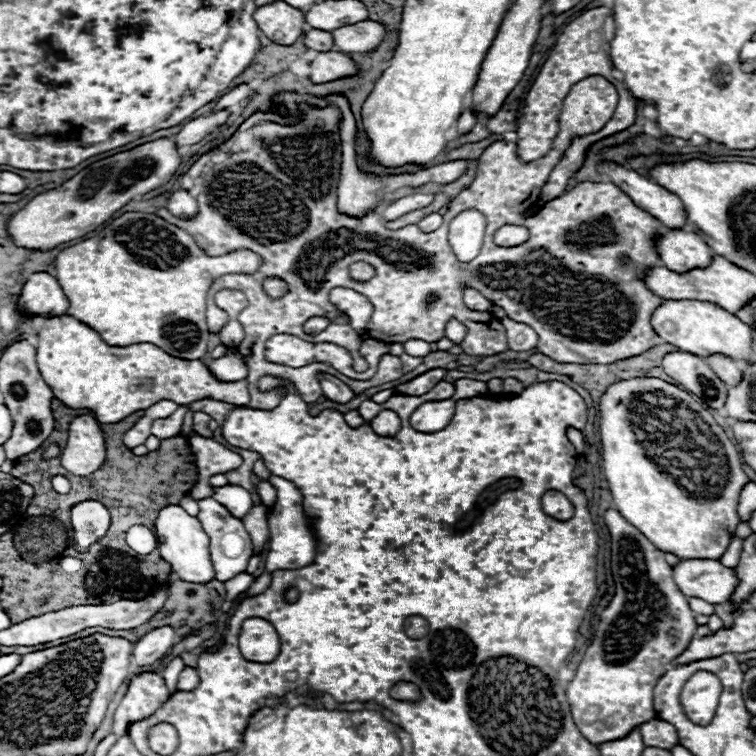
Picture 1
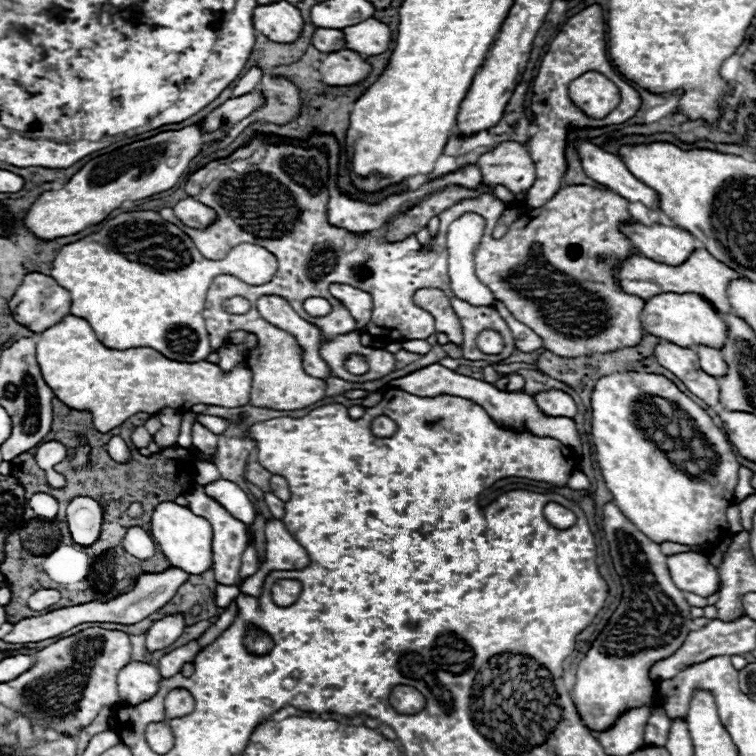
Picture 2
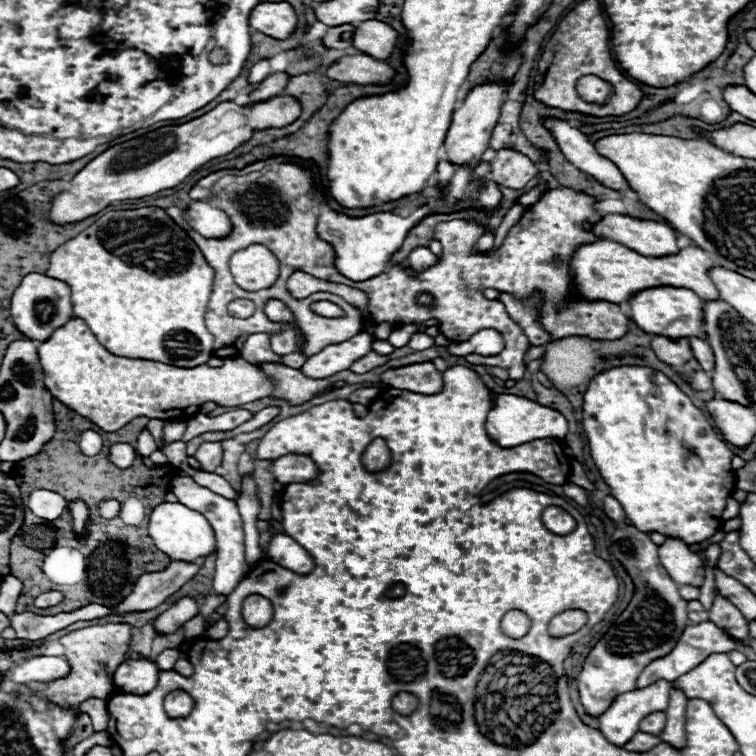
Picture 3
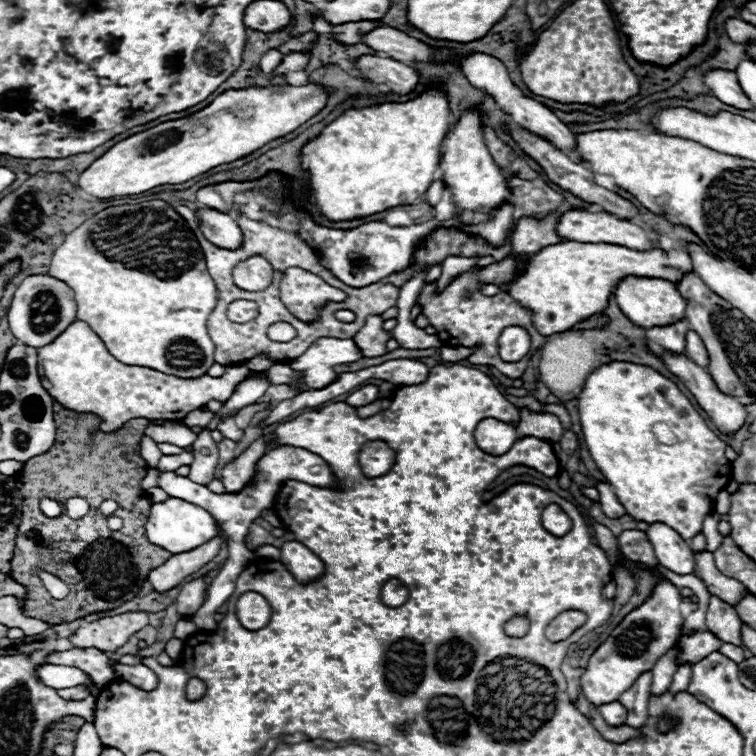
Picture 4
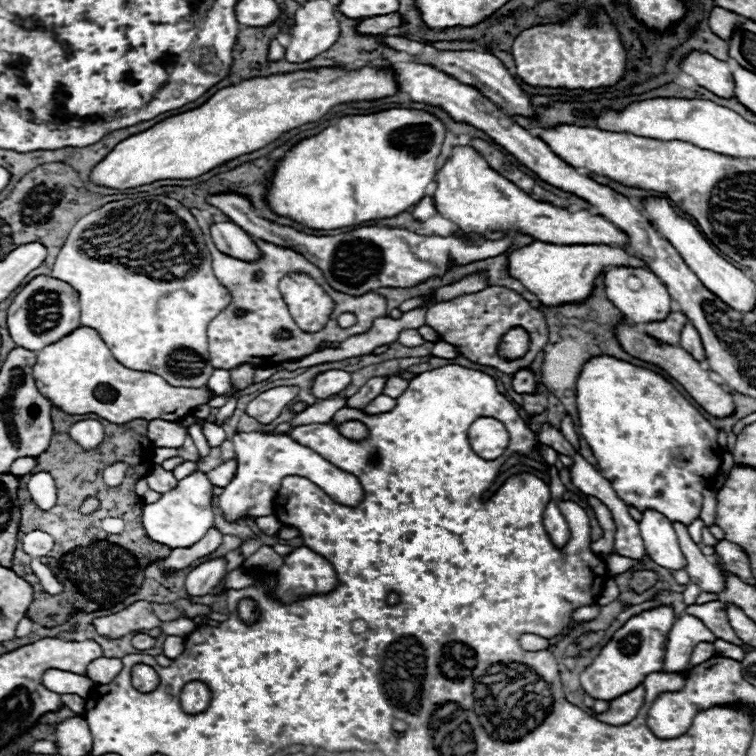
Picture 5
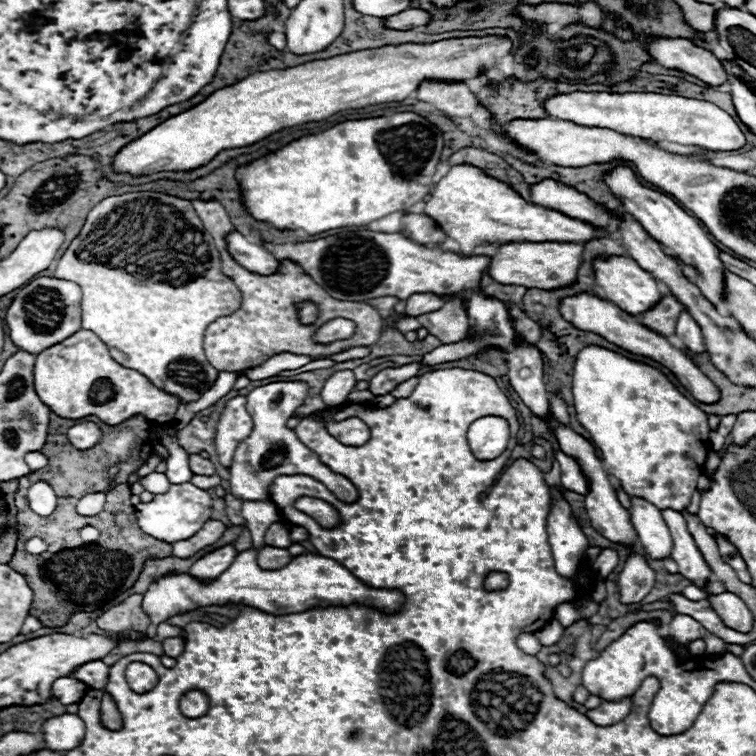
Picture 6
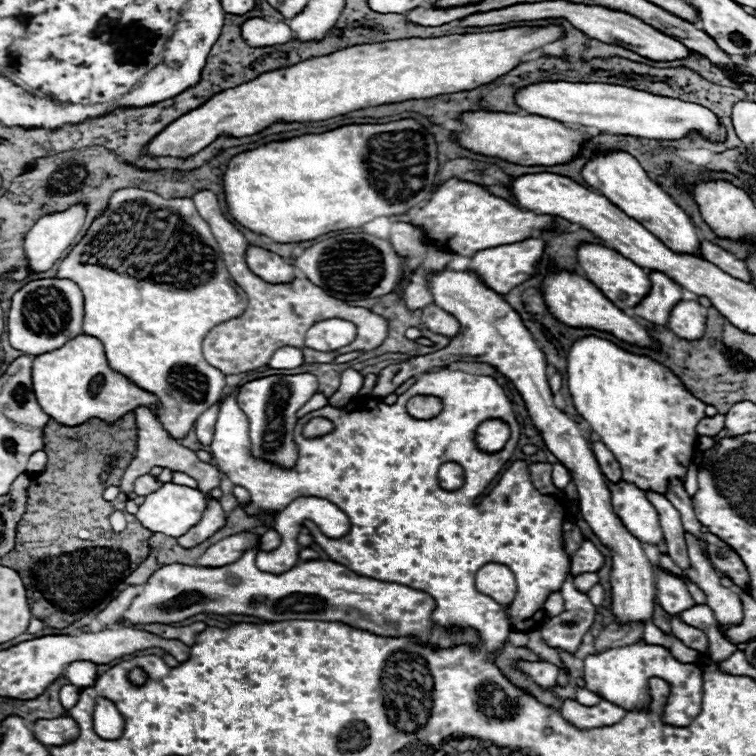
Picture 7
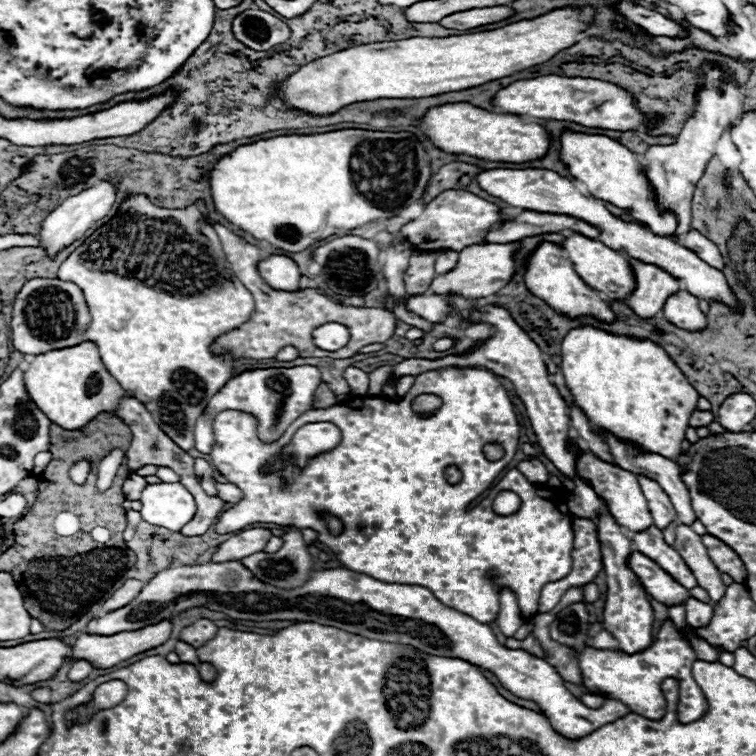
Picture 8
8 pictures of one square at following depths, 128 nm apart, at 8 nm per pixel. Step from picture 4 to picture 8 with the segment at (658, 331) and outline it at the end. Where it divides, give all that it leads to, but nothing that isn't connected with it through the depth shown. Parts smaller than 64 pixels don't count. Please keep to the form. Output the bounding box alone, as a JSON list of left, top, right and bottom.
[628,258,680,318]

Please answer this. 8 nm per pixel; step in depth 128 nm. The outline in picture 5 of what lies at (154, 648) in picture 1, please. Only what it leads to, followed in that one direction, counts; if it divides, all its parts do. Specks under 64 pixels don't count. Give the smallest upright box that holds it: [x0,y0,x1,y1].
[186,558,226,596]

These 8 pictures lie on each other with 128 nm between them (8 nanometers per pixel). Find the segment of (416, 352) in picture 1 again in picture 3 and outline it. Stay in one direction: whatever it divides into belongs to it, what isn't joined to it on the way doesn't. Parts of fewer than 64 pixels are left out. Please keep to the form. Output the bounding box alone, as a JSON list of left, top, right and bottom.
[408,332,434,352]

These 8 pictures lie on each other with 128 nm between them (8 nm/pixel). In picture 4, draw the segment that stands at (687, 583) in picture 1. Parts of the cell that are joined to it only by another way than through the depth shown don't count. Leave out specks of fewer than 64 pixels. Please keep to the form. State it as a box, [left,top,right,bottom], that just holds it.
[646,522,696,574]

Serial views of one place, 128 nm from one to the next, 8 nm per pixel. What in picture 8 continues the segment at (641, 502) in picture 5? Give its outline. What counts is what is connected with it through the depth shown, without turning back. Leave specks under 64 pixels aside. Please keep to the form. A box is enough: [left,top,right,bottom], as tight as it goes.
[560,326,700,460]

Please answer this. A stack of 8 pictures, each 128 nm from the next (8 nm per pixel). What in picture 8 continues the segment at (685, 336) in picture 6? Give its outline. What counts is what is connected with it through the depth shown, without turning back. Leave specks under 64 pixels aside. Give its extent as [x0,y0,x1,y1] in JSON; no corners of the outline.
[662,290,706,330]

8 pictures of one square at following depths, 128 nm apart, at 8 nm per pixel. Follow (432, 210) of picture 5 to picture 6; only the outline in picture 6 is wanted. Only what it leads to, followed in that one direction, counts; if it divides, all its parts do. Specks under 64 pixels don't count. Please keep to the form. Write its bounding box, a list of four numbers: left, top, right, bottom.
[404,214,446,244]

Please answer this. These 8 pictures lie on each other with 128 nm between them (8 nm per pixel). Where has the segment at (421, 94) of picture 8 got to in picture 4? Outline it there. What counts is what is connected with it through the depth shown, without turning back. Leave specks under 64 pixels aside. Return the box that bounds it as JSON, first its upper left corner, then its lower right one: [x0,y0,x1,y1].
[78,84,326,200]

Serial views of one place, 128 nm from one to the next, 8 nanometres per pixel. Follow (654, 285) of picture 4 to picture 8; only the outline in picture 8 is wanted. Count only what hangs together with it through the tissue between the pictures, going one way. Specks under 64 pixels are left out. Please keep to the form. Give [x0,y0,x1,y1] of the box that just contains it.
[564,234,636,300]

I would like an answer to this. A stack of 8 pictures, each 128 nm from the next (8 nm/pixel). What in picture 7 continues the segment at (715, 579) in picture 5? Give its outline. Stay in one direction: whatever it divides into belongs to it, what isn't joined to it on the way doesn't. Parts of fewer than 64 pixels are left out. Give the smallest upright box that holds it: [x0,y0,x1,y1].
[646,492,690,570]

